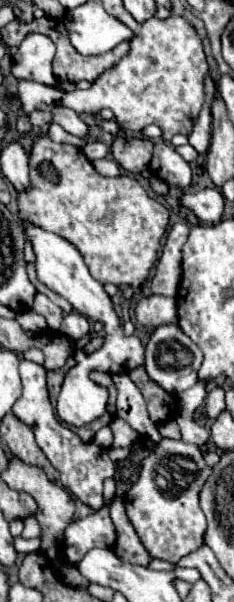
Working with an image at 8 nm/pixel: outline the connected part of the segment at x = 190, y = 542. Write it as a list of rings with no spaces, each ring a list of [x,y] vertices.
[[[164,438],[142,462],[138,482],[124,496],[126,514],[152,558],[178,564],[178,560],[204,544],[206,518],[198,504],[198,492],[210,476],[202,450],[196,444]]]

